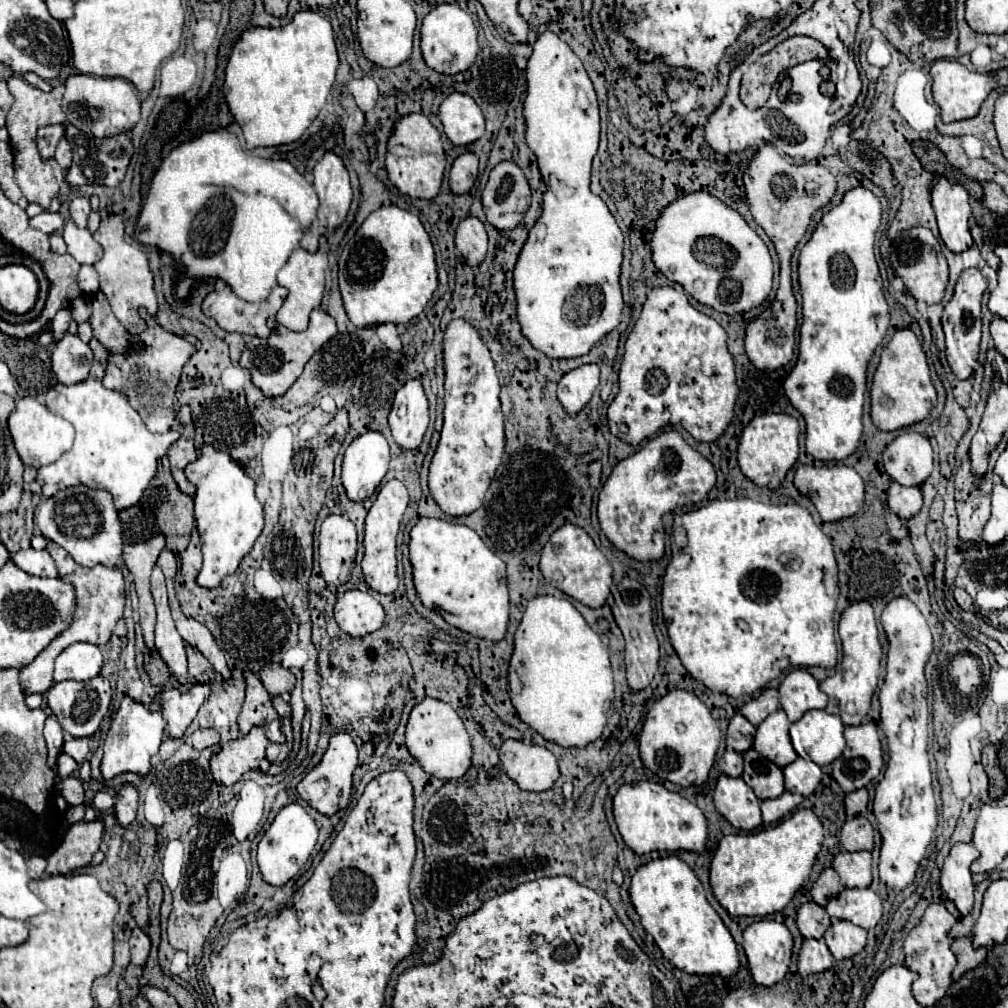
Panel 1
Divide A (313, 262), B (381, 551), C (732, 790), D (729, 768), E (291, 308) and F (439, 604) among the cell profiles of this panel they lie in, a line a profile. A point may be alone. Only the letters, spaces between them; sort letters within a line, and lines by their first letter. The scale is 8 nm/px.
A E
B
C
D
F

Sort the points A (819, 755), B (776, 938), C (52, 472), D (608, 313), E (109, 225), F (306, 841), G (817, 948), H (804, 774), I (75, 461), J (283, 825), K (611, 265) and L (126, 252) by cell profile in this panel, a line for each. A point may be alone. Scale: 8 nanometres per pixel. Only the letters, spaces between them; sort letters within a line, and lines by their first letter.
A
B
C I
D K
E L
F J
G
H

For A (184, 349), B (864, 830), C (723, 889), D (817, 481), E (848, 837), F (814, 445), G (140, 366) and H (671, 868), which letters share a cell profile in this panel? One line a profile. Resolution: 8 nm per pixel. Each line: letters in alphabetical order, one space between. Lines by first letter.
A G
B E
C
D
F
H

